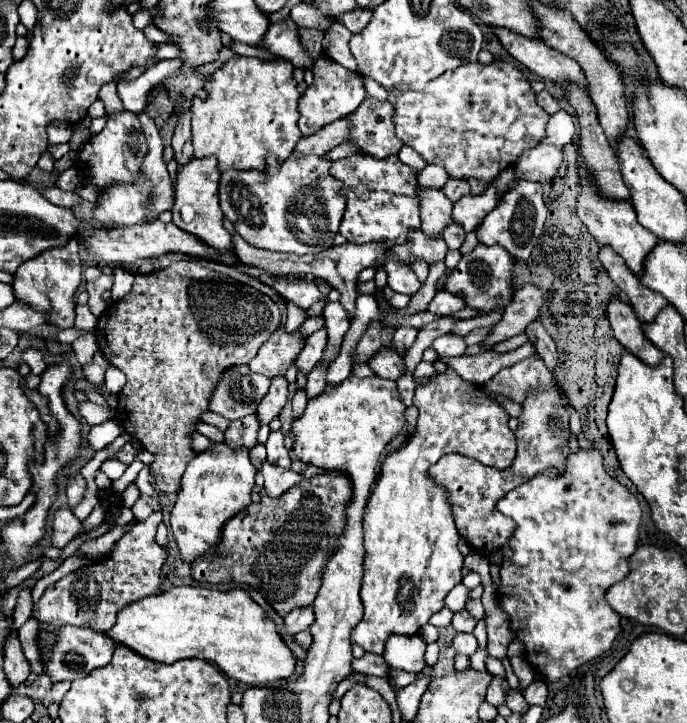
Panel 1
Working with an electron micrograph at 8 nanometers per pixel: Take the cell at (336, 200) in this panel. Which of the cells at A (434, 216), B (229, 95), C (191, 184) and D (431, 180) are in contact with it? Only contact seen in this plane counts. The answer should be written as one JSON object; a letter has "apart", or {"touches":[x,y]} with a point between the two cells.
{"A":"apart","B":{"touches":[255,169]},"C":{"touches":[218,196]},"D":"apart"}

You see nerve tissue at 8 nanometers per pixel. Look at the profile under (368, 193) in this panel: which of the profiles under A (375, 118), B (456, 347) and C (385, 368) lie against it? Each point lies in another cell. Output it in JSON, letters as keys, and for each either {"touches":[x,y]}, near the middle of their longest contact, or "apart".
{"A":{"touches":[375,158]},"B":"apart","C":"apart"}

